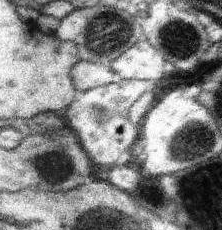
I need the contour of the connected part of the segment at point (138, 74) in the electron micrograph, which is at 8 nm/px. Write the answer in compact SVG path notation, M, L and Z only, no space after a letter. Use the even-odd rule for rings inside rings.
M141 40L131 46L125 54L111 62L111 70L119 76L137 80L161 80L163 78L163 56L147 42Z

